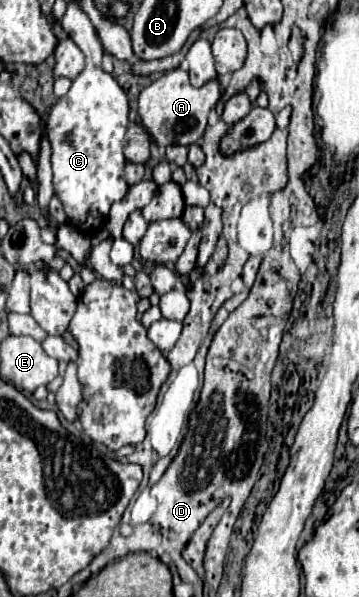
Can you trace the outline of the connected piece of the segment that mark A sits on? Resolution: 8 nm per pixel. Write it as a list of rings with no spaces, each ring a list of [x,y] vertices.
[[[176,67],[172,71],[166,71],[160,79],[156,79],[152,85],[144,87],[138,97],[138,113],[142,117],[142,125],[148,129],[156,145],[192,145],[198,143],[208,113],[216,107],[216,103],[222,99],[222,87],[220,77],[210,79],[202,87],[194,87],[190,83],[190,77],[184,69]]]

